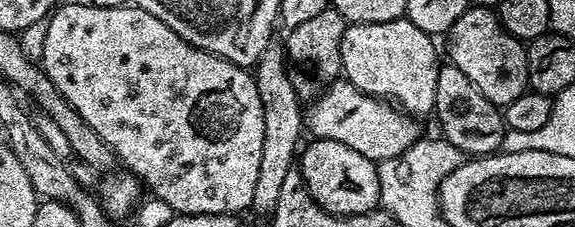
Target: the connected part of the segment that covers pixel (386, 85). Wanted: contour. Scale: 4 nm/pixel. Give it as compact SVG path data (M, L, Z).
M409 19L370 24L349 24L341 43L341 71L344 79L372 96L396 102L414 117L430 115L435 106L435 82L441 64L434 37L419 30Z

